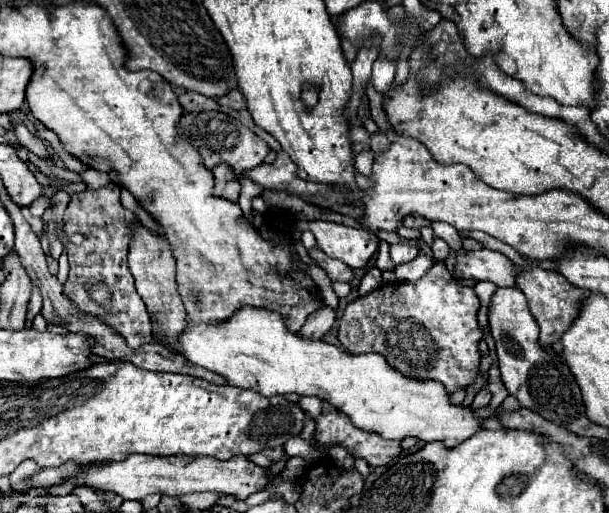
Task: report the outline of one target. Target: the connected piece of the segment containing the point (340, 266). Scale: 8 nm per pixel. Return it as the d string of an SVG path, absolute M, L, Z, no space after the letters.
M309 249L309 257L313 259L315 265L319 265L321 269L325 269L327 277L331 281L349 281L353 277L353 271L349 265L345 265L343 261L339 259L333 259L329 255L325 255L321 249Z

